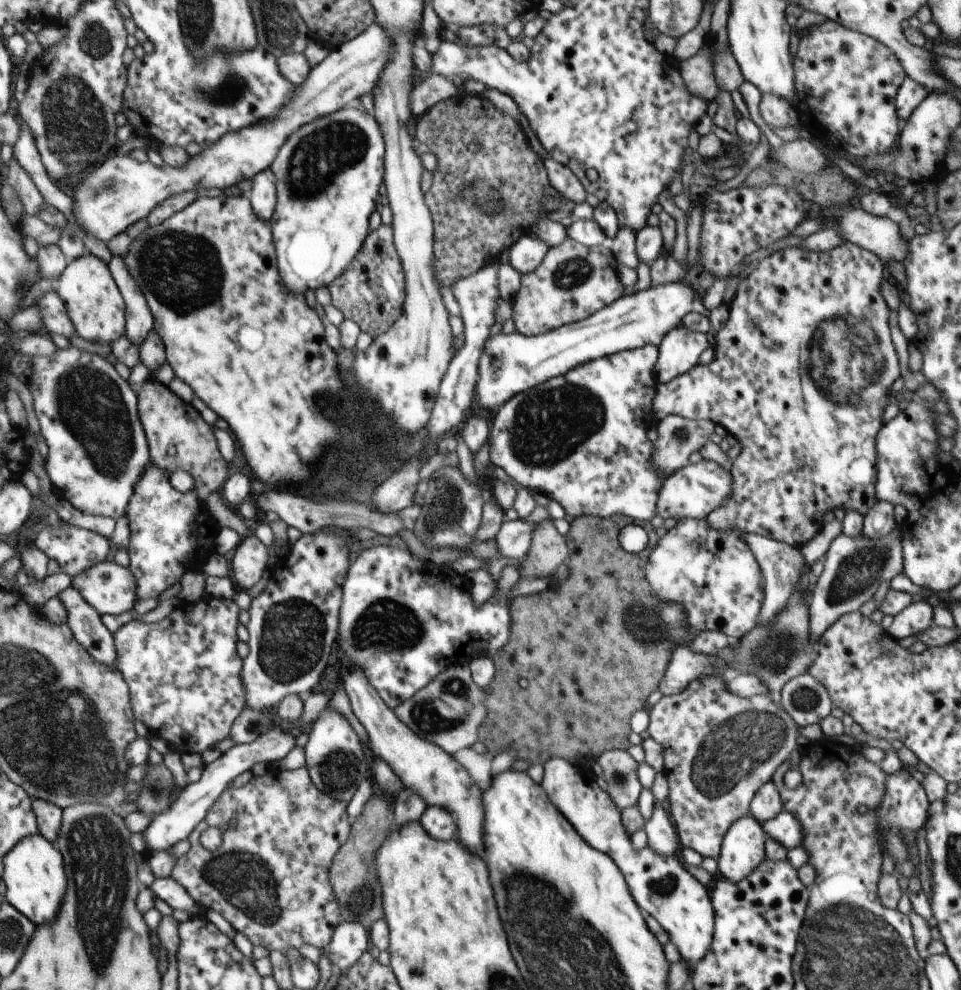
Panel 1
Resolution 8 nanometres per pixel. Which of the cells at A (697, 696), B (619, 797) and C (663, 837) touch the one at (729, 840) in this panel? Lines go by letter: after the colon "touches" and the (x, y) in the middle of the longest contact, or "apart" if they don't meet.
A: touches (727, 831)
B: apart
C: apart

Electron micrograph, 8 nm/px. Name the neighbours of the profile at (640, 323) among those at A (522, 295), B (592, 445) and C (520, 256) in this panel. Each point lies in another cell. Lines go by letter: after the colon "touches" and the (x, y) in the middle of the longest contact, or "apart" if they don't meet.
A: touches (567, 323)
B: touches (579, 365)
C: apart

